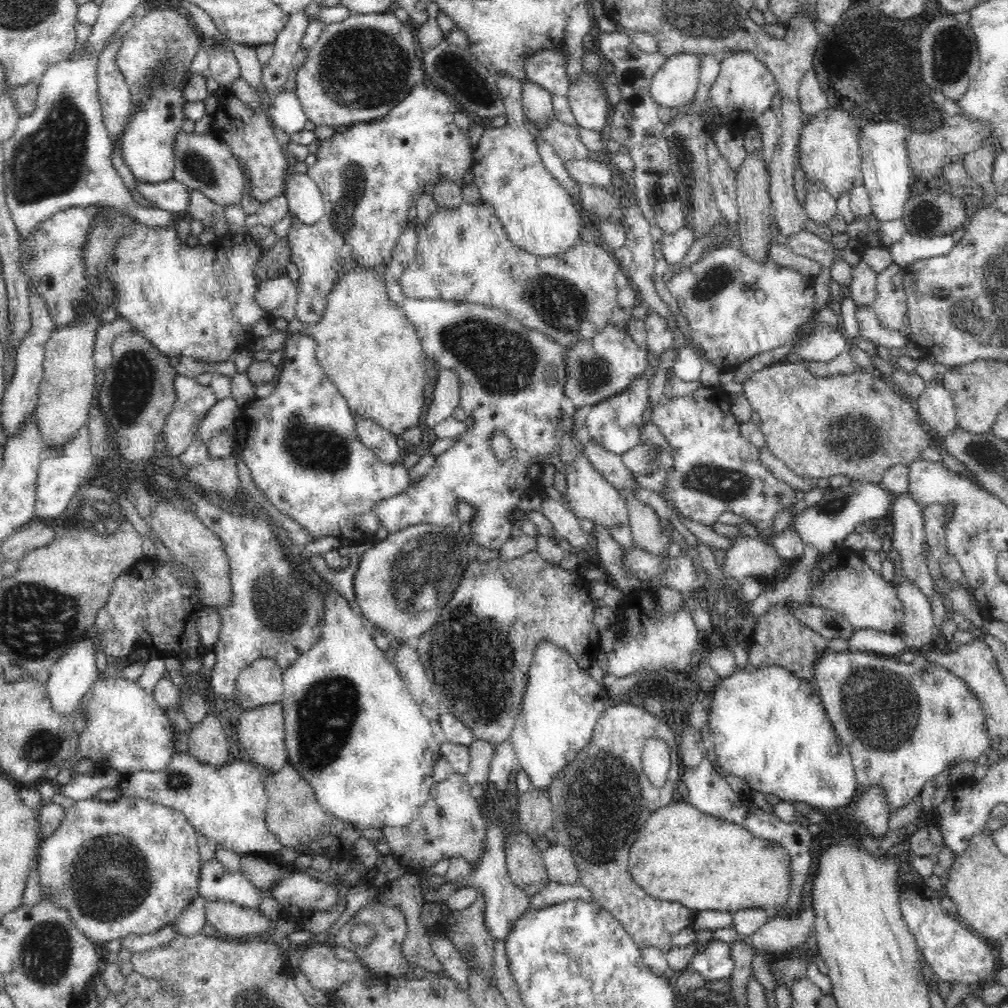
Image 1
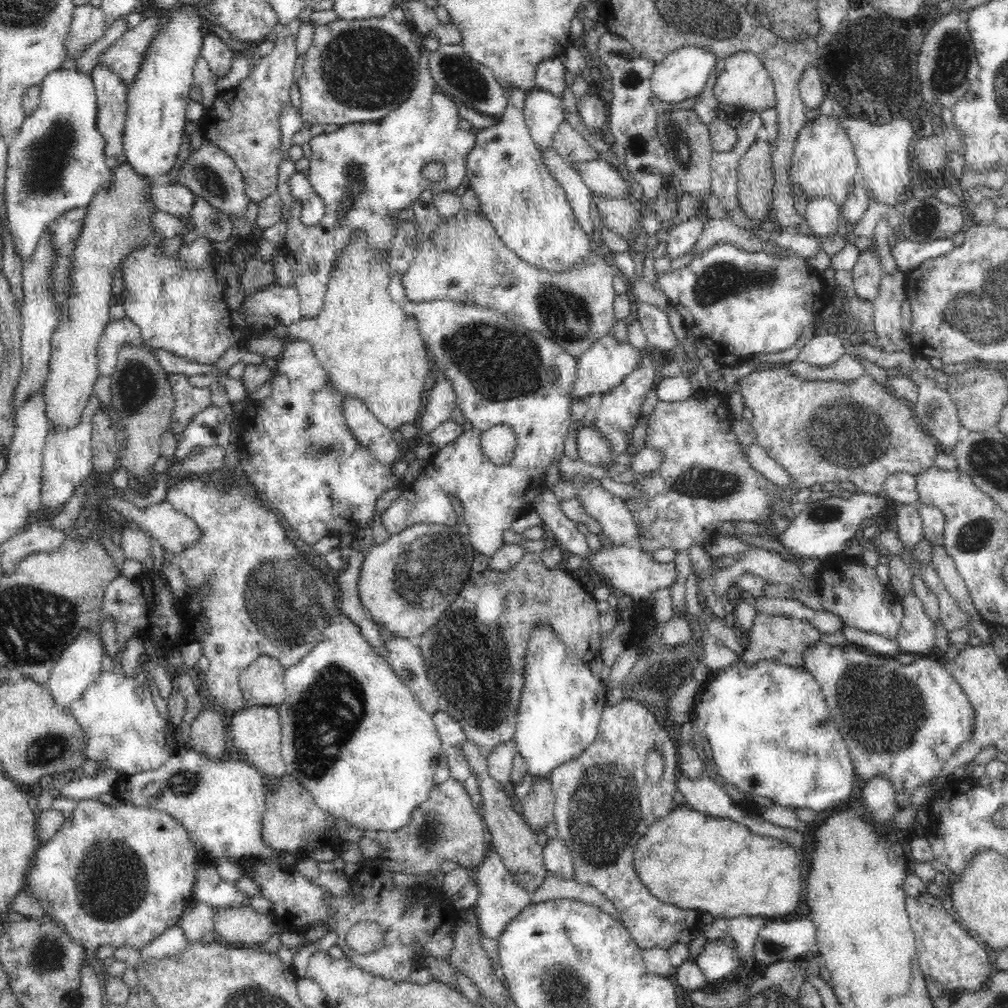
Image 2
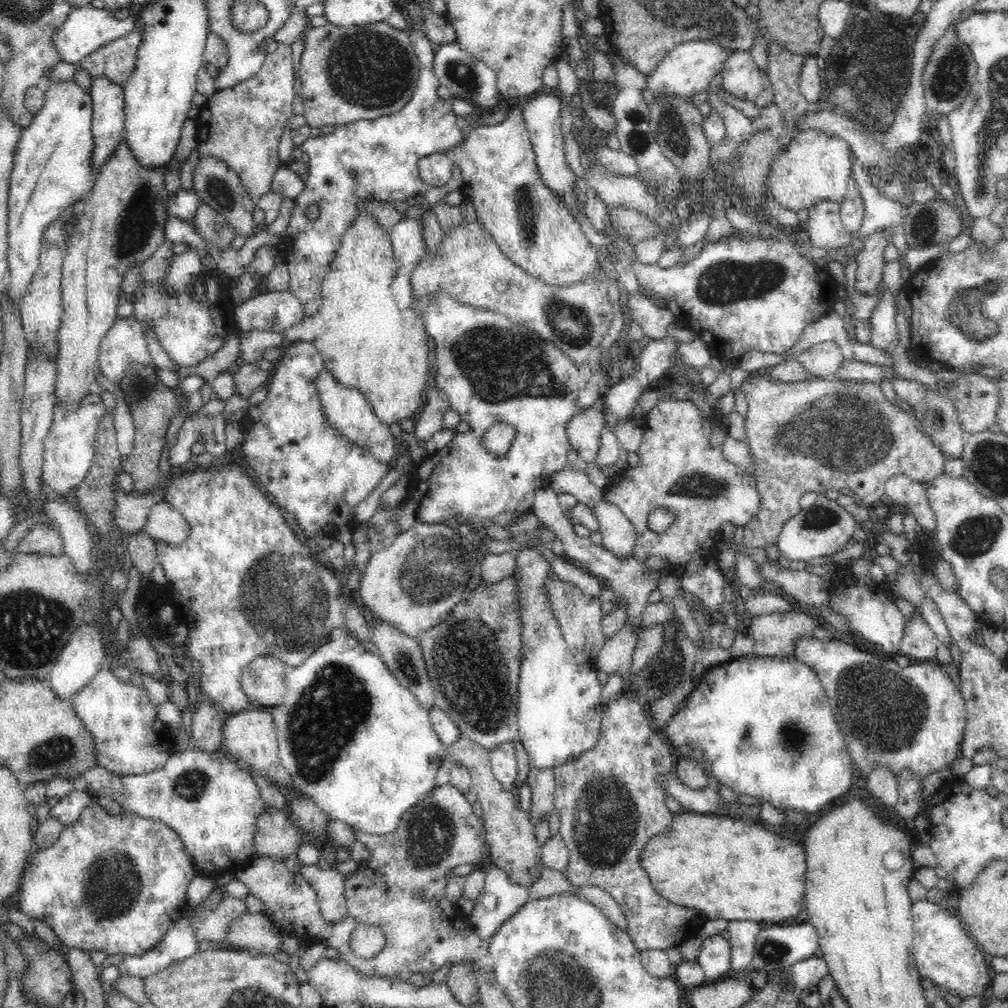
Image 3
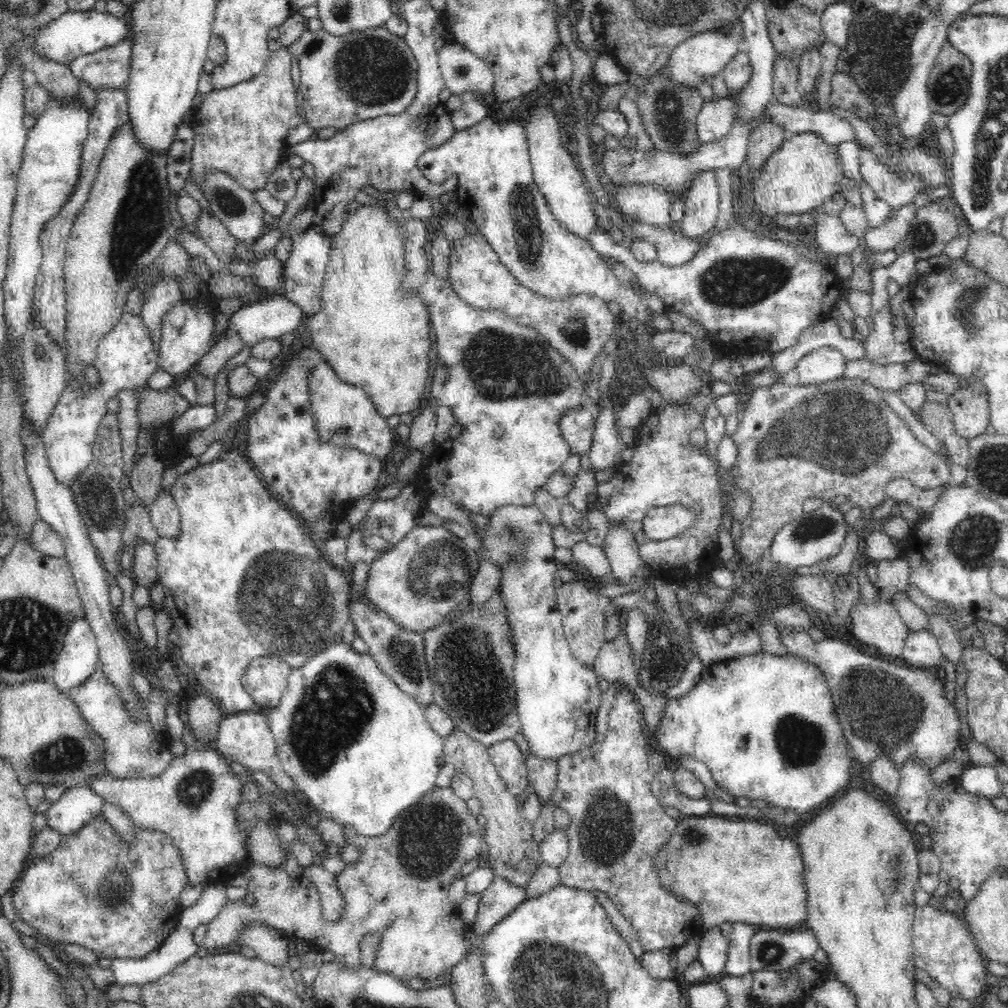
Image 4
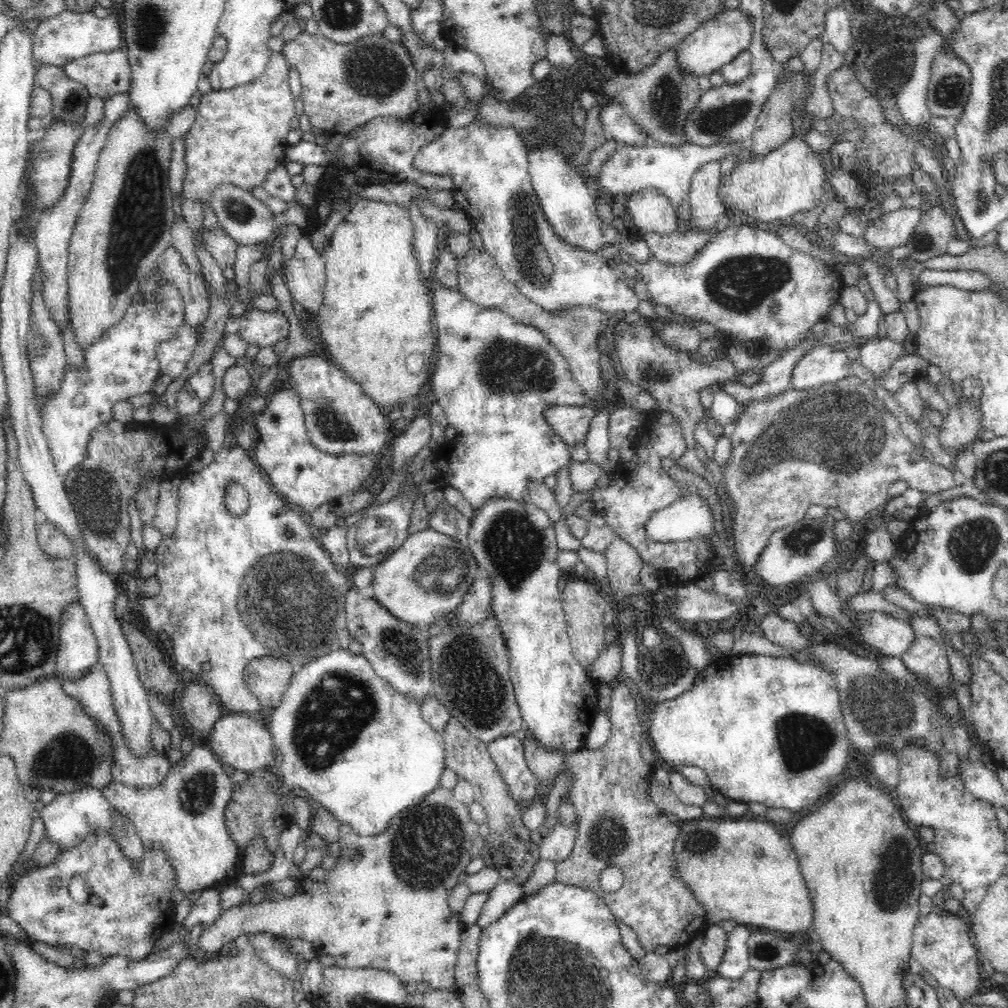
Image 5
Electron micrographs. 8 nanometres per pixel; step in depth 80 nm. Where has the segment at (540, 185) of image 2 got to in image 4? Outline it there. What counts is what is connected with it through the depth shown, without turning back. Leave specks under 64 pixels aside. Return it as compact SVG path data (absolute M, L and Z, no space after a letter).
M504 120L494 126L480 126L480 122L478 122L478 124L470 126L470 128L466 128L466 130L454 132L454 136L452 136L446 144L442 144L442 146L438 146L438 148L432 148L432 150L422 154L418 160L418 168L422 171L424 177L434 184L444 183L453 175L458 178L458 188L456 188L455 197L459 206L468 210L469 217L474 220L478 231L483 234L483 237L486 239L486 242L490 244L490 247L496 251L500 263L504 264L504 267L508 268L524 286L530 287L536 294L547 295L547 298L564 298L564 296L568 294L582 294L582 292L585 292L586 294L595 295L596 298L603 299L606 303L616 302L621 310L623 310L625 316L634 317L635 320L639 322L643 333L651 335L652 332L657 332L656 328L650 324L650 313L654 312L648 309L648 303L645 301L643 295L635 289L626 287L620 280L616 279L616 276L612 273L613 267L610 266L606 260L602 259L602 256L593 249L588 240L580 238L578 234L572 234L570 230L567 230L566 226L563 226L562 222L558 222L555 219L555 215L552 214L550 206L548 206L548 200L544 199L544 195L540 193L540 188L536 187L536 183L534 183L534 172L532 170L527 140L526 128L520 126L516 120L512 120L512 122Z

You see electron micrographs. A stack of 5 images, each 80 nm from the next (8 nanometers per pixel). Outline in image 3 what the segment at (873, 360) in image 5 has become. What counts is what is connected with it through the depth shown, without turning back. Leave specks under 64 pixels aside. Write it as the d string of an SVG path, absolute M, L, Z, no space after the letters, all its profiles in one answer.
M884 288L882 298L877 300L870 318L871 337L869 343L874 348L888 352L888 346L896 342L898 331L896 328L896 293L890 293Z

